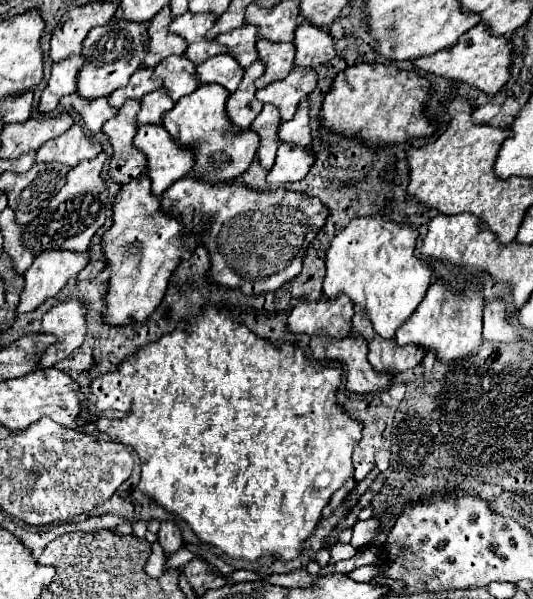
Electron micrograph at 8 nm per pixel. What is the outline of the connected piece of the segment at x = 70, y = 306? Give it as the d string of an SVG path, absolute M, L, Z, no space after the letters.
M63 300L55 304L43 316L43 332L57 336L57 344L49 346L39 362L43 368L51 368L83 344L87 336L85 304L81 300Z

